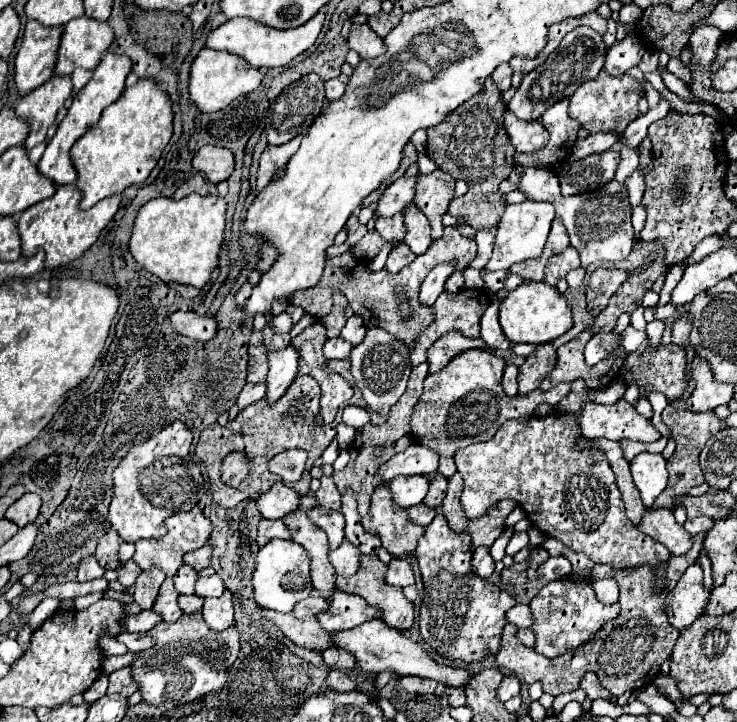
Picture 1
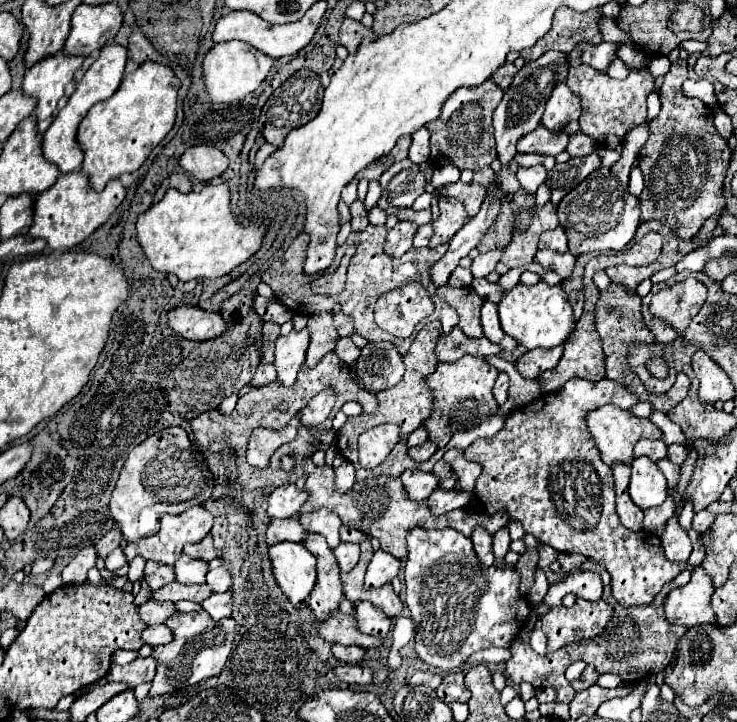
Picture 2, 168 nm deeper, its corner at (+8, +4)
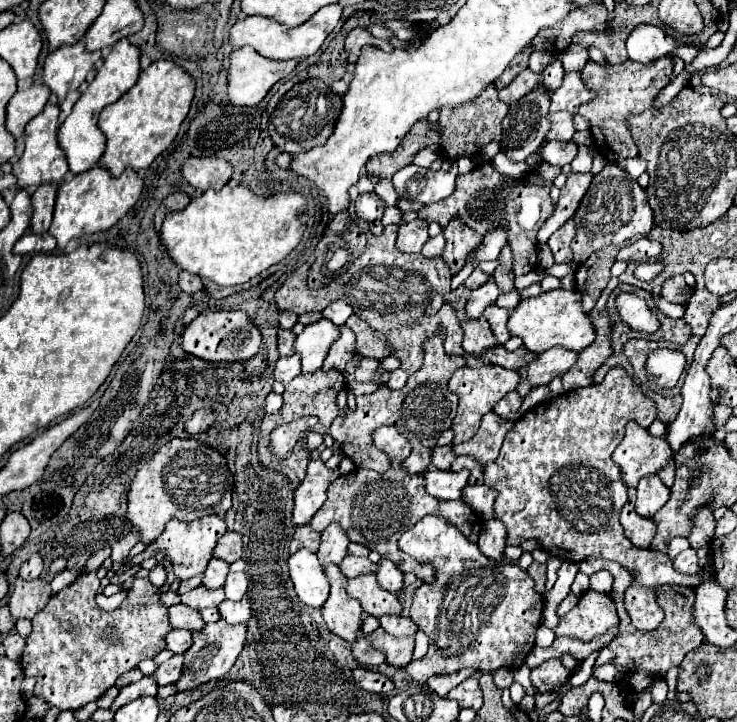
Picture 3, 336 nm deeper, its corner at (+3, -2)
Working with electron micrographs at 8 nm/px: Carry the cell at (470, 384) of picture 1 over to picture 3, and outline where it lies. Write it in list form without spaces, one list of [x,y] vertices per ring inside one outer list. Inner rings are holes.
[[[483,366],[483,368],[459,368],[451,382],[449,388],[459,396],[459,410],[453,422],[453,432],[455,432],[455,440],[451,446],[455,446],[455,442],[463,442],[467,438],[471,438],[471,434],[475,434],[475,430],[479,430],[481,420],[485,414],[489,414],[495,404],[509,392],[513,392],[519,384],[519,372],[517,370],[507,370],[501,366]]]

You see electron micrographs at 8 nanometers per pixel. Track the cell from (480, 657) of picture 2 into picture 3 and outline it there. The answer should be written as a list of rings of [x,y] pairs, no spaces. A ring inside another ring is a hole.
[[[387,614],[387,616],[381,616],[379,622],[385,632],[395,634],[395,636],[415,636],[415,632],[417,632],[417,624],[405,616]]]

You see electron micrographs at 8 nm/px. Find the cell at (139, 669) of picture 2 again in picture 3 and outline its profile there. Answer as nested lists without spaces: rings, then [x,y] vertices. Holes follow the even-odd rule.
[[[183,654],[173,656],[167,662],[163,662],[153,676],[159,682],[159,686],[167,686],[167,684],[177,682],[181,678],[181,672],[183,672]]]

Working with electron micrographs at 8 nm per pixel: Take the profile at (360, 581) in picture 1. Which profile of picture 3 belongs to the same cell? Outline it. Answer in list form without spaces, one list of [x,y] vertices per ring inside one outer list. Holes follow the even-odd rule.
[[[363,574],[347,582],[347,594],[361,602],[363,610],[375,618],[383,614],[401,614],[399,600],[377,584],[375,574]]]

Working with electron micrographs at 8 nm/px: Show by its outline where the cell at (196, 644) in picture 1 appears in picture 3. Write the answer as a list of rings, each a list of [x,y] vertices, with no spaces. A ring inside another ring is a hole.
[[[219,620],[215,624],[207,624],[203,630],[193,632],[193,646],[185,652],[185,668],[183,678],[175,684],[179,690],[191,690],[197,688],[209,680],[223,678],[231,666],[235,664],[237,656],[241,654],[247,638],[247,626],[245,624],[227,624],[225,620]]]

